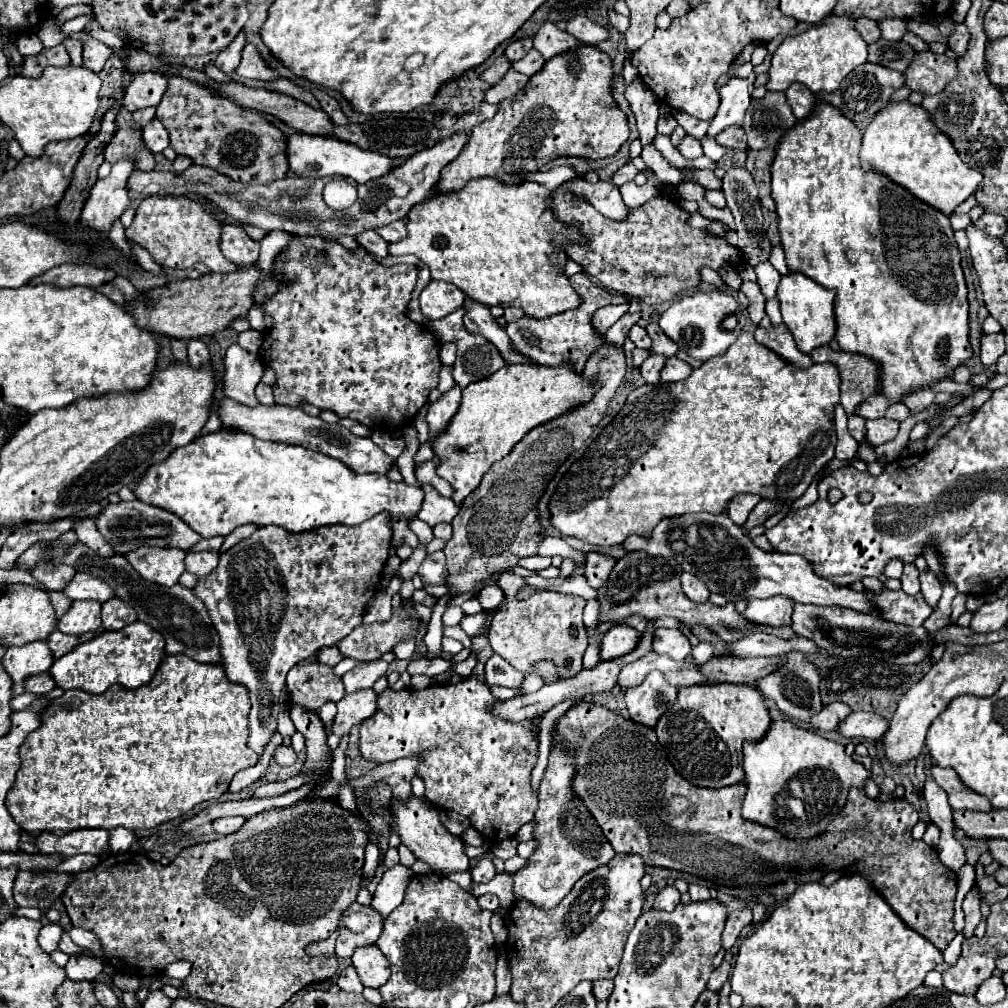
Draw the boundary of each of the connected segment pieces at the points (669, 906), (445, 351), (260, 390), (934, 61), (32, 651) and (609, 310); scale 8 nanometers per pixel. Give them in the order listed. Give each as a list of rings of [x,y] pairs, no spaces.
[[[664,887],[656,899],[654,899],[654,909],[662,909],[662,911],[672,911],[676,905],[680,903],[680,891],[676,887]]]
[[[442,343],[440,345],[440,361],[444,365],[452,365],[456,359],[456,343]]]
[[[260,383],[260,385],[256,387],[256,397],[258,397],[258,401],[260,401],[262,405],[274,405],[272,387],[268,387],[268,385],[264,385],[264,383]]]
[[[932,51],[916,53],[914,61],[906,69],[906,85],[922,95],[940,93],[956,77],[956,61],[948,55],[936,55]]]
[[[48,639],[26,643],[24,647],[8,647],[2,659],[4,669],[14,681],[14,695],[24,693],[24,679],[28,675],[44,673],[52,667],[54,655],[48,647]]]
[[[622,303],[622,305],[606,305],[606,307],[600,307],[594,317],[592,317],[592,325],[594,329],[604,335],[608,327],[612,327],[624,313],[628,311],[628,303]]]

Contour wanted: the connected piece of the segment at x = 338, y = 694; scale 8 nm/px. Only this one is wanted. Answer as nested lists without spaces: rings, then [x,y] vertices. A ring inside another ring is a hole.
[[[322,663],[292,667],[286,683],[290,701],[300,703],[312,711],[318,711],[326,701],[340,701],[346,695],[342,679]]]

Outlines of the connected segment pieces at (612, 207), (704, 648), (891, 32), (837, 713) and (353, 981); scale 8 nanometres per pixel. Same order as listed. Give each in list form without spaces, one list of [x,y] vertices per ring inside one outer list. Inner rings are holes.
[[[574,177],[574,179],[566,181],[564,187],[568,191],[572,191],[574,195],[588,199],[602,215],[612,215],[614,220],[618,221],[620,219],[622,221],[628,216],[628,209],[620,197],[620,191],[610,181],[598,181],[592,185],[592,183],[584,181],[582,177]]]
[[[698,641],[698,645],[694,645],[694,649],[692,649],[692,657],[694,657],[694,661],[696,663],[706,663],[706,661],[710,661],[712,657],[714,657],[714,647],[712,647],[712,643],[708,643],[708,641]]]
[[[886,19],[880,23],[882,37],[888,41],[900,41],[906,35],[906,21],[904,19]]]
[[[828,703],[822,707],[820,713],[816,713],[812,719],[810,719],[810,727],[816,729],[816,731],[832,731],[836,729],[836,725],[840,721],[844,721],[848,715],[850,715],[850,707],[846,703]]]
[[[352,965],[346,967],[346,969],[342,969],[342,971],[338,973],[336,985],[338,985],[342,991],[352,991],[352,993],[362,993],[362,989],[364,989],[364,985],[362,985],[362,981],[358,979],[358,975],[356,975],[356,971],[354,971]]]

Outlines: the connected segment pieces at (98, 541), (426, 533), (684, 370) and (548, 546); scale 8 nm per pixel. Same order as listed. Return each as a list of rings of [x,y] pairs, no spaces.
[[[80,517],[80,519],[74,519],[72,521],[72,529],[78,537],[80,543],[92,547],[92,551],[96,551],[100,557],[110,557],[114,555],[112,547],[104,541],[104,537],[98,533],[96,525],[94,525],[94,519],[92,517]]]
[[[417,517],[409,522],[409,528],[415,533],[416,537],[418,537],[420,543],[426,543],[426,541],[430,543],[432,537],[434,537],[434,535],[432,535],[432,529]]]
[[[676,357],[666,359],[662,371],[660,371],[660,381],[664,383],[674,383],[674,381],[682,381],[692,373],[692,367],[686,361],[680,361]]]
[[[546,537],[546,539],[542,541],[542,545],[540,545],[540,555],[548,555],[548,557],[552,557],[552,555],[572,557],[578,565],[582,565],[586,553],[580,551],[580,549],[570,547],[562,537]]]

